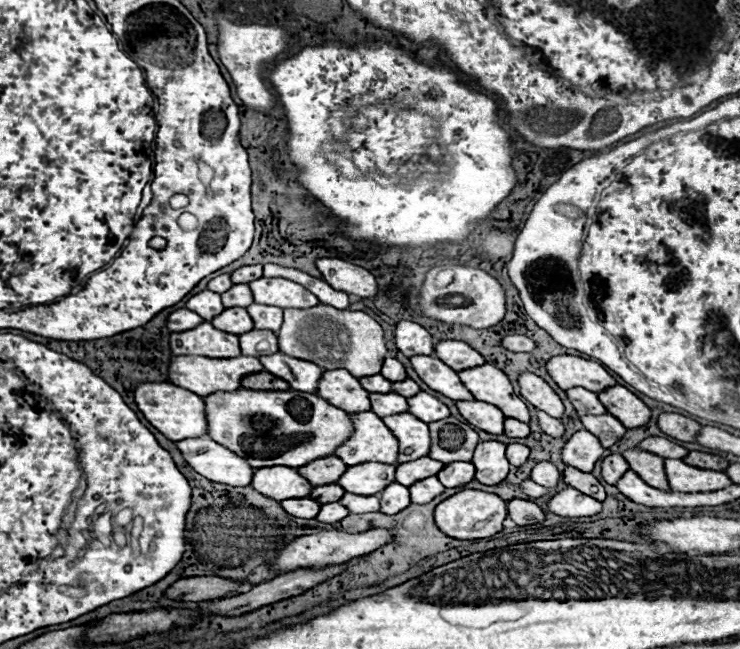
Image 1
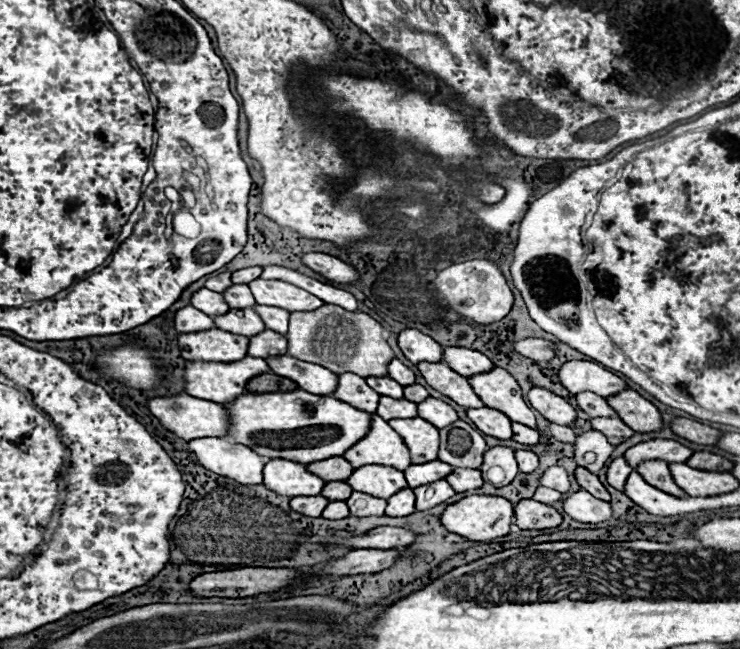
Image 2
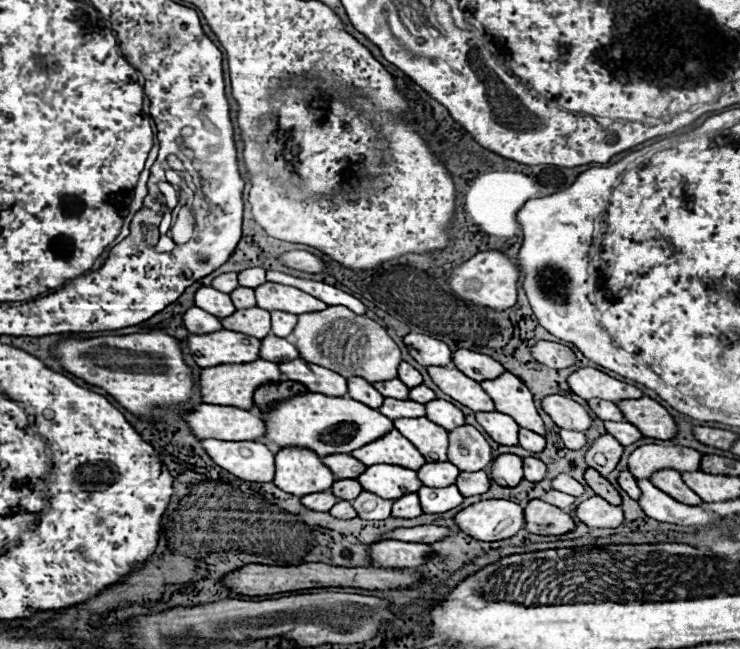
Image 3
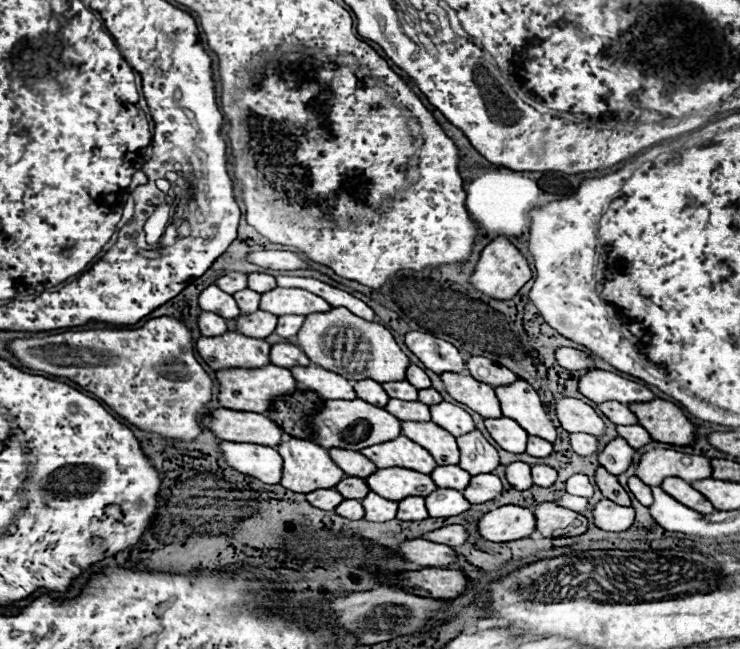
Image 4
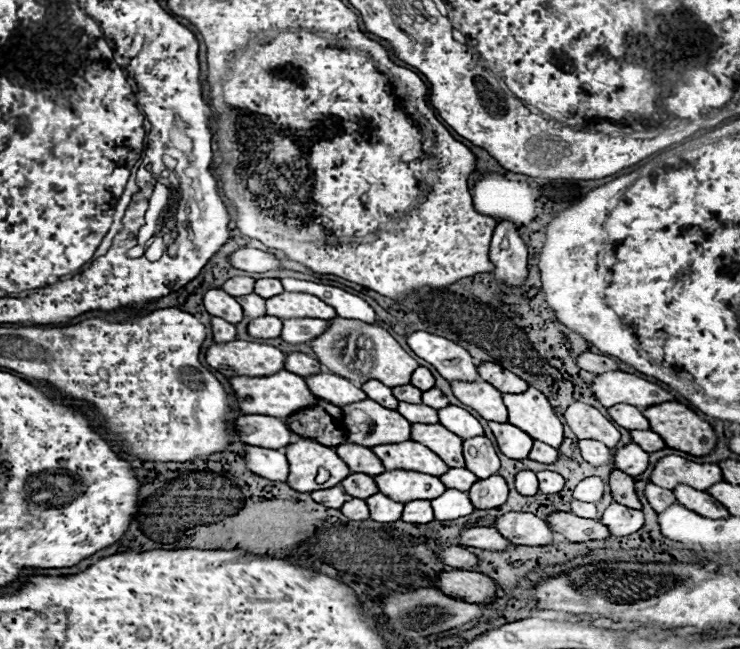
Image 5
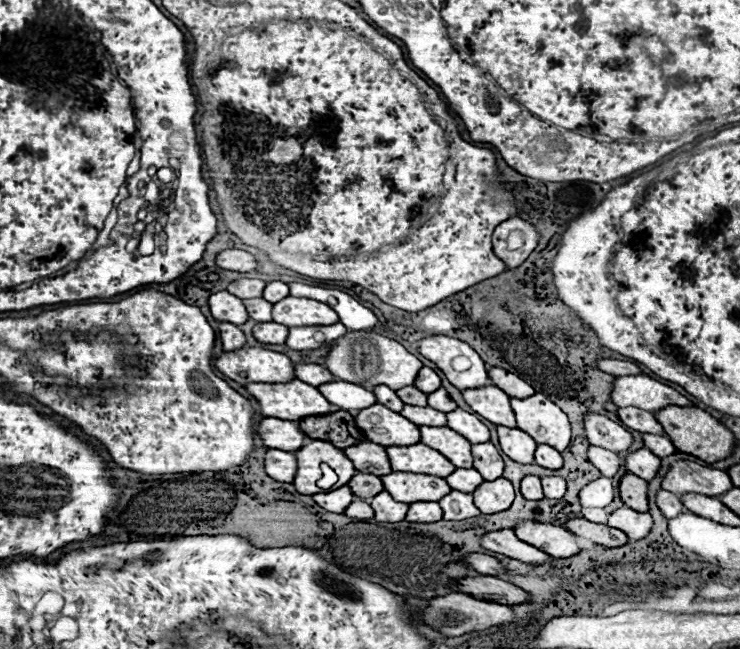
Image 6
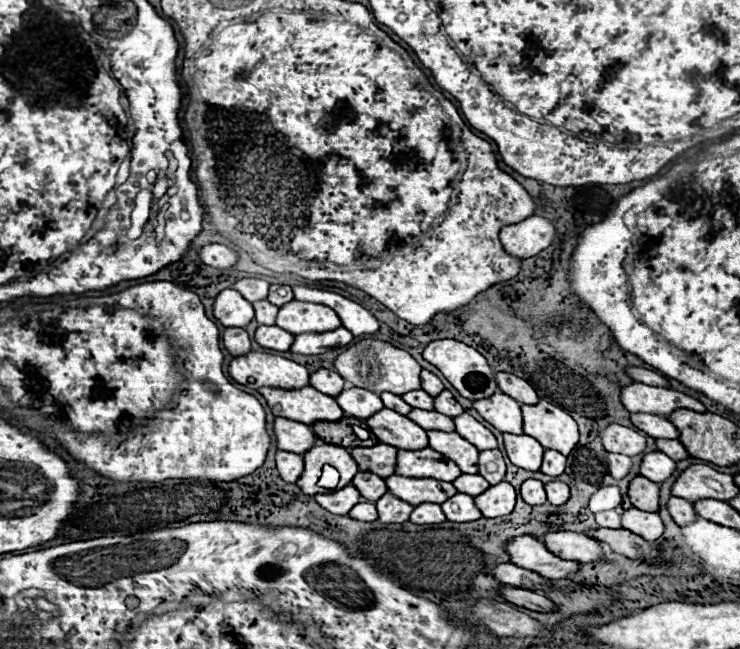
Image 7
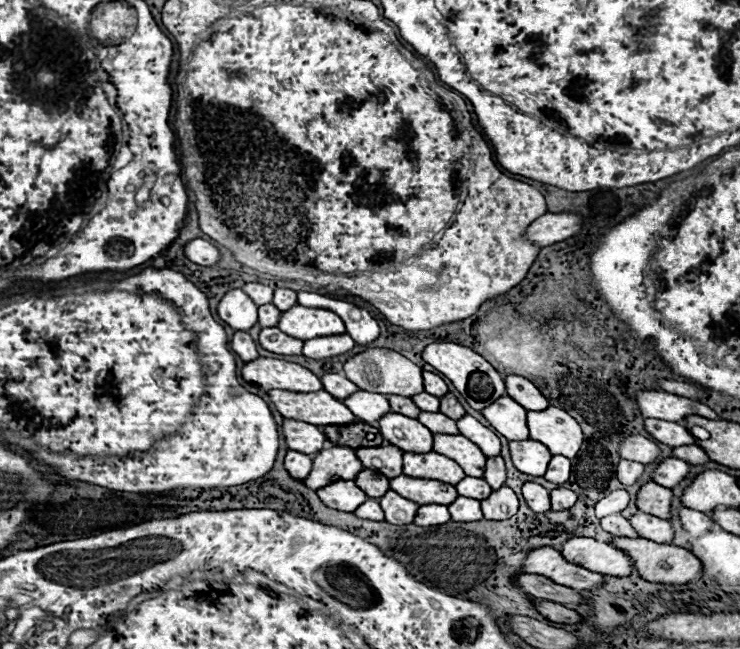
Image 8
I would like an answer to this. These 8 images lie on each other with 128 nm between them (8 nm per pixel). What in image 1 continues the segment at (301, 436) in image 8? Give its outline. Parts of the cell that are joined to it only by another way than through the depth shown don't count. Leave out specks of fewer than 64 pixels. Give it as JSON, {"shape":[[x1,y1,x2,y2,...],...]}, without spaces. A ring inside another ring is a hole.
{"shape":[[160,382,160,384,140,384,136,388,136,404,148,418,148,422,162,432,166,438,178,442,190,436,204,436,208,432,208,420,204,412,204,400,188,390,182,390,174,384]]}

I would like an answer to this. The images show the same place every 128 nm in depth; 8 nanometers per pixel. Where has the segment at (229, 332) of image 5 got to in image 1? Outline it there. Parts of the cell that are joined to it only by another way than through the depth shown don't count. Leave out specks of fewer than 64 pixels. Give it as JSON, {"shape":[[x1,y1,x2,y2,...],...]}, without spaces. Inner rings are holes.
{"shape":[[182,308,182,310,176,310,168,316,168,330,170,332,184,332,184,330,196,328,202,322,204,322,202,316,198,316,196,312,192,312,188,308]]}

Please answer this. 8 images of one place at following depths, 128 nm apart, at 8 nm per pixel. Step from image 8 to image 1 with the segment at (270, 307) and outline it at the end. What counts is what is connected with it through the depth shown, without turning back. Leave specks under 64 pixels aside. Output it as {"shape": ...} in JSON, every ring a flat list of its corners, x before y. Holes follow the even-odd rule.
{"shape":[[234,284,228,292,222,294,222,304,224,308,232,308,232,306,250,306,254,302,252,298,252,292,248,288,248,284]]}

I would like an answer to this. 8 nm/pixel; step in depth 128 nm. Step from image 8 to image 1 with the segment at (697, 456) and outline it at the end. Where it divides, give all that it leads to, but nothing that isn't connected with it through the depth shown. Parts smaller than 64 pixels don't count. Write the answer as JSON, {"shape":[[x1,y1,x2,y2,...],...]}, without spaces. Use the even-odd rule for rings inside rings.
{"shape":[[602,414,602,416,582,416,580,418,584,428,588,432,592,432,594,436,600,438,604,448,610,448,612,444,616,444,624,434,626,428,622,424,618,424,618,420,610,414]]}

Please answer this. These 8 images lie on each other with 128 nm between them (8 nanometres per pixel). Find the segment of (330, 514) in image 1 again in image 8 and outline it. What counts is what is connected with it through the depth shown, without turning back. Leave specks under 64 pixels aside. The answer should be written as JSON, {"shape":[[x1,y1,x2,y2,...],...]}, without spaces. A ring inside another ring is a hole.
{"shape":[[368,498,364,504,360,504,356,510,354,510,356,516,362,516,366,520,384,520,384,512,378,504,378,500,374,498]]}

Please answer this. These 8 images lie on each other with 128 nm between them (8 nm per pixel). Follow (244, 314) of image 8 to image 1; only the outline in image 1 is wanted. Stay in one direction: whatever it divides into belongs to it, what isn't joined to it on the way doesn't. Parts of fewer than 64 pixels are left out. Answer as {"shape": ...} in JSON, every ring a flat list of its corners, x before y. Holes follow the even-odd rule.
{"shape":[[204,290,196,296,192,296,188,302,186,302,186,308,194,310,196,314,200,314,204,320,212,320,214,316,218,316,218,312,224,310,222,306,222,300,220,300,220,294,216,292,210,292,210,290]]}

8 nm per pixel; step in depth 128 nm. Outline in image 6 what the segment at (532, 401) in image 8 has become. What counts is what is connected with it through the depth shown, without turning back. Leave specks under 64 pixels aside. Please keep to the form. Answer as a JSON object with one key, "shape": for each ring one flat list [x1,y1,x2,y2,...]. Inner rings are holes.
{"shape":[[488,368,488,376,490,376,492,384,498,386,498,388,502,388,508,396,518,396,518,398,534,396,534,388,528,386,516,374,510,374,510,372,502,370,502,368]]}

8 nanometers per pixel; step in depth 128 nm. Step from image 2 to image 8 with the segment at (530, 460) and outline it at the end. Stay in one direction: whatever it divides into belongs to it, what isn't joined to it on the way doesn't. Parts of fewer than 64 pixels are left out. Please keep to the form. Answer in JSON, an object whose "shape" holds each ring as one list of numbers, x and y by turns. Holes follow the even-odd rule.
{"shape":[[556,488,550,492,552,498,552,510,568,510,576,502,576,494,568,488]]}

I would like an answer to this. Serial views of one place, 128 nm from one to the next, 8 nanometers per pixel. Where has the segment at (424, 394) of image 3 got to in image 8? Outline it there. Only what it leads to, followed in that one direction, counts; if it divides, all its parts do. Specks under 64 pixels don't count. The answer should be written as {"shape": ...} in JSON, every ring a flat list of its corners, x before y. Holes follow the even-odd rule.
{"shape":[[446,394,440,398,440,412,450,416,452,420,460,420,462,416,466,416,466,410,462,408,462,404,452,394]]}

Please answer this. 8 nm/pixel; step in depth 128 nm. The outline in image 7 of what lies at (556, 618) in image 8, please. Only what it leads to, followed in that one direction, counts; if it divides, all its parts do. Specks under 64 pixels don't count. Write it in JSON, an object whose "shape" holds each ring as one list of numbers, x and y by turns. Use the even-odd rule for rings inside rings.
{"shape":[[504,586,500,588,500,594,516,604,516,606,524,606,532,612,556,612,556,604,550,602,546,596,540,596,536,592,530,592,530,590,522,590,522,588,514,588,514,586]]}

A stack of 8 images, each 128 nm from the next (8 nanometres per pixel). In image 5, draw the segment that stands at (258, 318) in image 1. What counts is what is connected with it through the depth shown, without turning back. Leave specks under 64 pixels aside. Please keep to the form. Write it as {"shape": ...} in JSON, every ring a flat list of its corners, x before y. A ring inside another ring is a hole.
{"shape":[[286,320,282,328,282,340,290,344,306,344,326,332,328,326,328,320]]}

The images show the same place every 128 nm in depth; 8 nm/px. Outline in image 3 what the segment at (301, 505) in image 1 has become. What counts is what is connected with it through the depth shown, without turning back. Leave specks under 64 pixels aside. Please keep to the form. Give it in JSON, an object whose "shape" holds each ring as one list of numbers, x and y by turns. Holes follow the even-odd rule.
{"shape":[[316,492,316,494,302,496,302,504,306,508,318,510,318,512,328,512,336,502,338,502,338,498,332,492]]}

